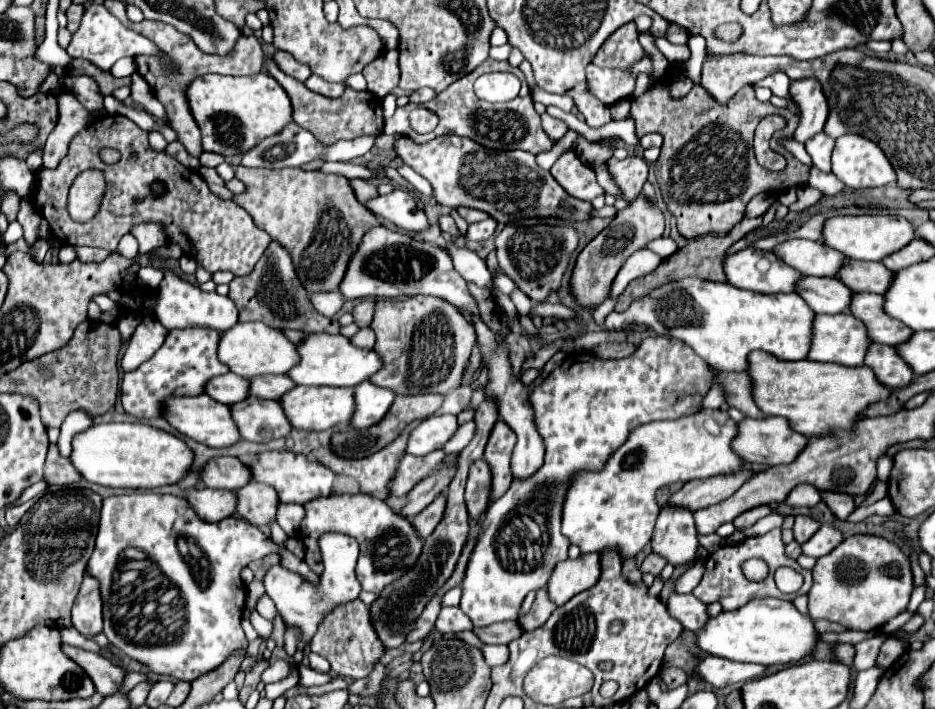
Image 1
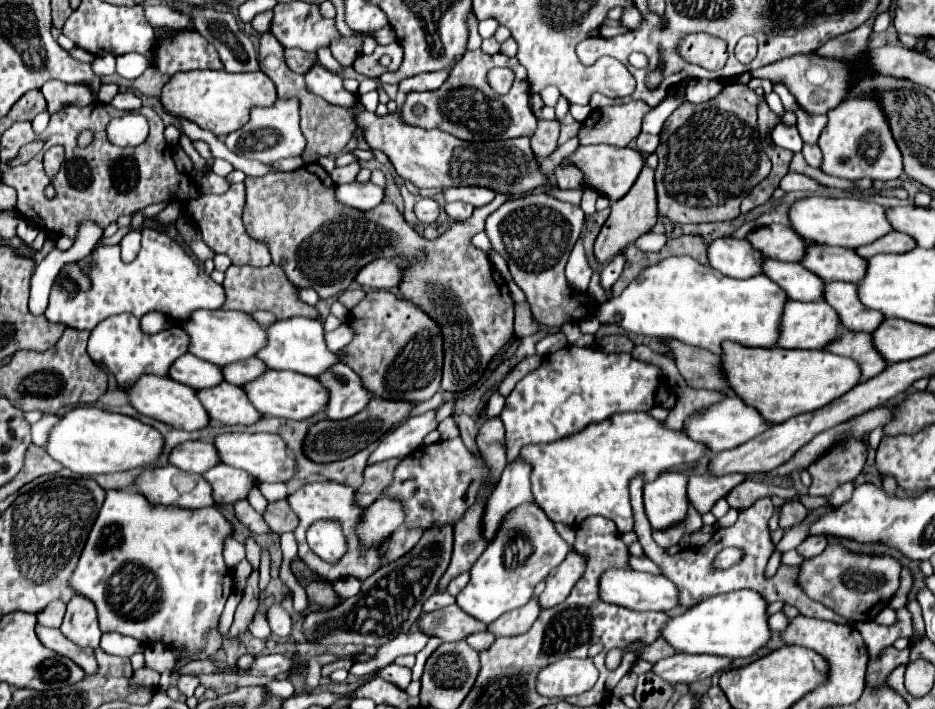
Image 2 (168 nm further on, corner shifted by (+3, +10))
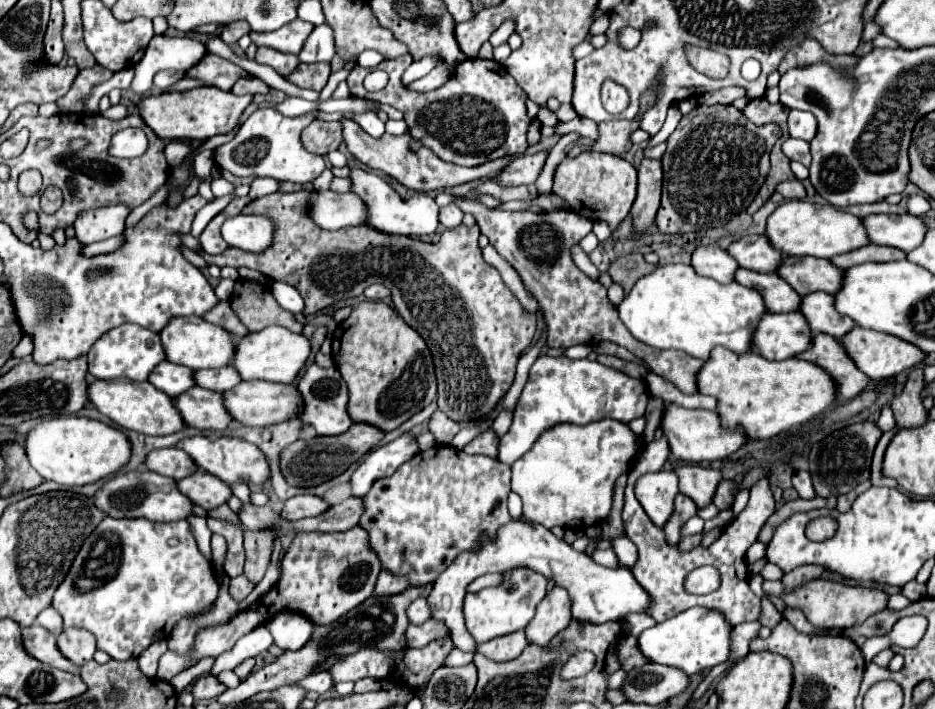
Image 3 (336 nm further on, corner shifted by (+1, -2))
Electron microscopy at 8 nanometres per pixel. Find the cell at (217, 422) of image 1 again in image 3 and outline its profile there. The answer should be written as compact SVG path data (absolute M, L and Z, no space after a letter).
M97 380L89 384L89 400L101 414L105 414L115 424L127 430L135 430L149 436L167 436L187 428L185 422L181 422L181 416L173 404L173 398L157 390L149 382L133 384L125 380Z

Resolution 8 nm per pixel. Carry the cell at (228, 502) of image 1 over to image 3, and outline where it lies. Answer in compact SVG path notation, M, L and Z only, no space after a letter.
M151 470L117 474L95 494L95 504L111 518L147 518L151 522L177 522L195 516L195 504L177 488L177 482Z

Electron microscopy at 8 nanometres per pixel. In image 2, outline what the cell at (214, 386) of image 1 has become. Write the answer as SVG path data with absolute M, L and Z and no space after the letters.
M183 354L171 364L169 378L177 380L181 384L187 384L195 390L211 388L211 386L223 382L221 368L215 368L215 364L207 364L205 360L199 360L191 354Z

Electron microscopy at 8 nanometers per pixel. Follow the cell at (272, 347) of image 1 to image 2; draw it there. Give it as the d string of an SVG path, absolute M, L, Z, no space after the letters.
M195 310L183 322L179 322L189 336L189 352L201 360L223 366L239 360L247 360L267 344L265 328L259 326L249 314L229 312L229 310Z

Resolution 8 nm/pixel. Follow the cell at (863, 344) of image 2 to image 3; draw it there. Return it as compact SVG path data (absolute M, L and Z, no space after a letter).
M815 334L811 348L801 354L801 360L809 360L825 368L837 382L837 394L841 400L855 398L865 386L871 384L871 378L857 368L845 352L845 346L839 344L839 338L835 336Z

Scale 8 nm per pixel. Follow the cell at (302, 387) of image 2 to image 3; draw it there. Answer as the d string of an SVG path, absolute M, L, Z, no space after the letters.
M241 382L233 390L225 392L225 408L237 422L245 426L269 426L269 424L283 424L285 420L299 418L305 404L301 400L299 388L293 384Z

